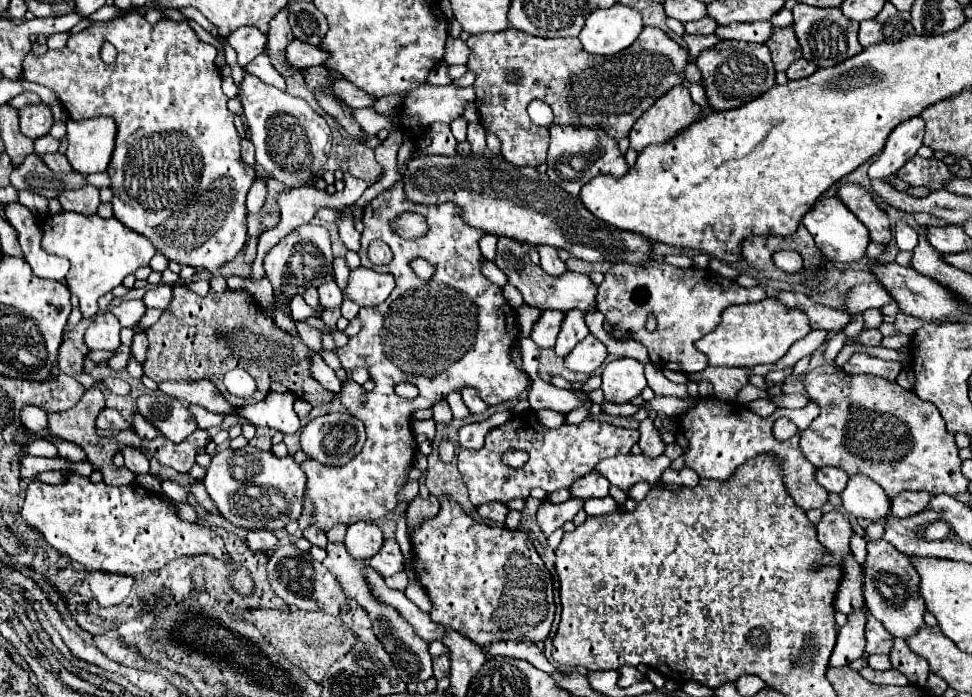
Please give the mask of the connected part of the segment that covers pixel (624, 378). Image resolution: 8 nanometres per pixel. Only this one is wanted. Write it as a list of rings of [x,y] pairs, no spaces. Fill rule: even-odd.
[[[629,357],[611,361],[603,369],[601,377],[603,377],[601,389],[605,393],[605,399],[611,403],[627,403],[647,387],[643,363]]]

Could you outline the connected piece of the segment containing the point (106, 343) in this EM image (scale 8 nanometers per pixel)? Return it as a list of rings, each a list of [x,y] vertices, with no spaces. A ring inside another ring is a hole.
[[[109,311],[99,313],[89,325],[89,329],[85,331],[85,345],[91,351],[95,349],[115,351],[119,347],[119,331],[121,331],[121,325]]]

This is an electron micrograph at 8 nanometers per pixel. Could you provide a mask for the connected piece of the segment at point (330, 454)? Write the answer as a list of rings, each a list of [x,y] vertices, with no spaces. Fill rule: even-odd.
[[[337,411],[337,413],[327,413],[323,417],[311,419],[303,429],[301,429],[301,451],[309,457],[315,459],[323,465],[329,467],[341,467],[347,461],[351,461],[357,453],[361,453],[365,443],[365,427],[359,419],[351,417],[349,413]]]

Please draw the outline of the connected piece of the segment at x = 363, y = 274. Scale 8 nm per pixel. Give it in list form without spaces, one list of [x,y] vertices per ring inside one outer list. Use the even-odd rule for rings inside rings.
[[[357,267],[349,275],[345,297],[355,301],[359,307],[373,307],[383,303],[393,291],[393,287],[395,281],[391,275],[381,275],[367,267]]]

